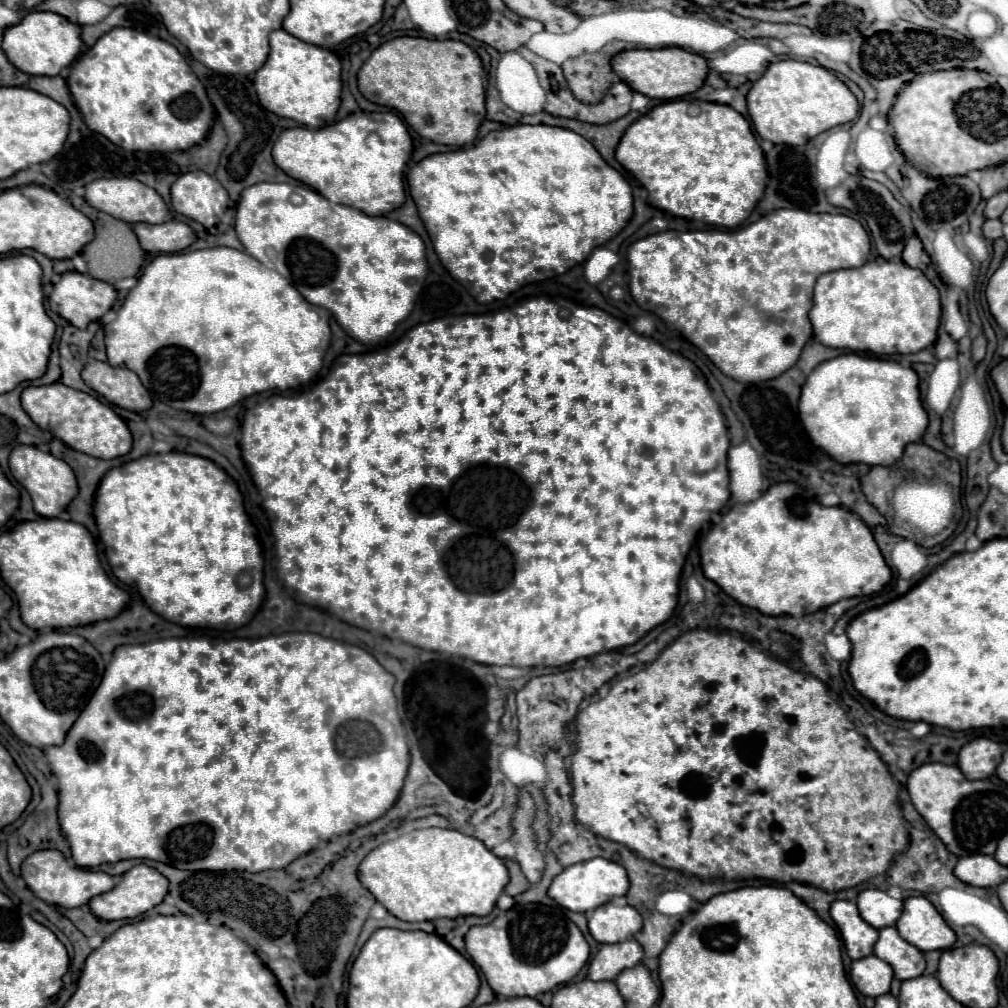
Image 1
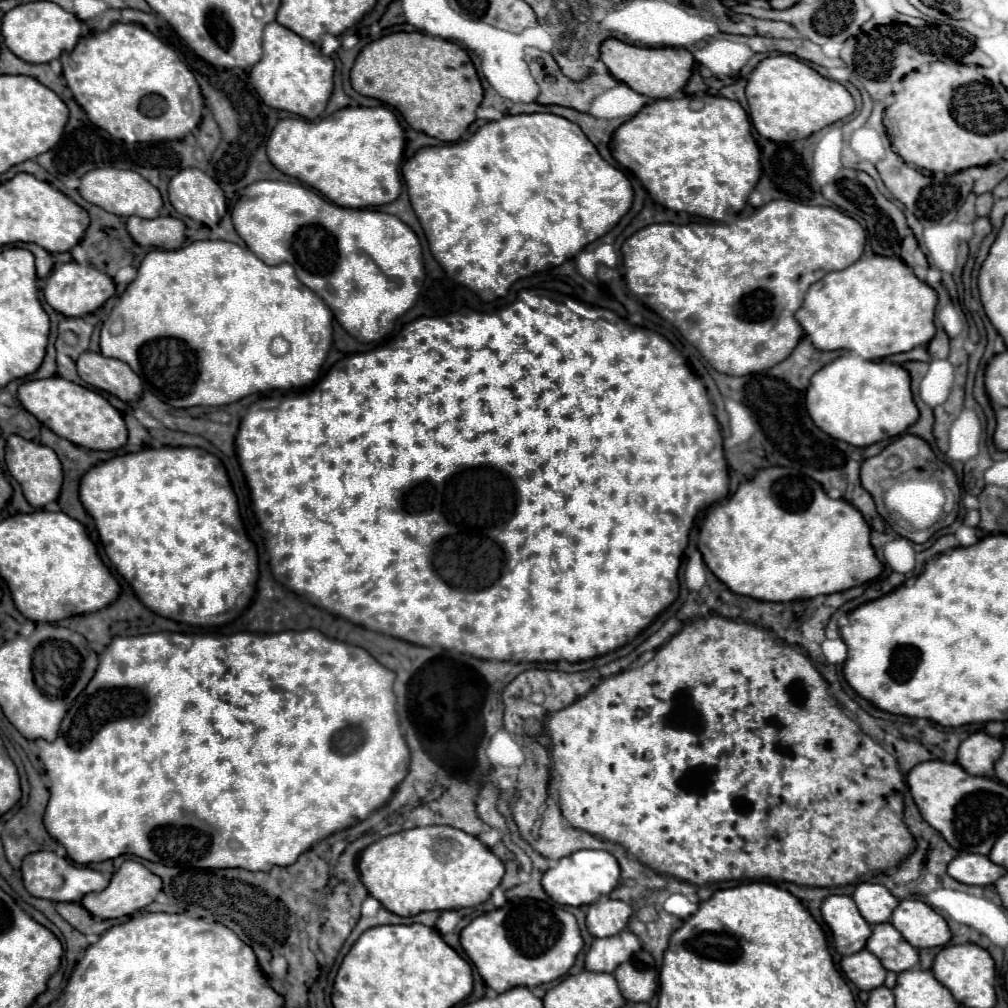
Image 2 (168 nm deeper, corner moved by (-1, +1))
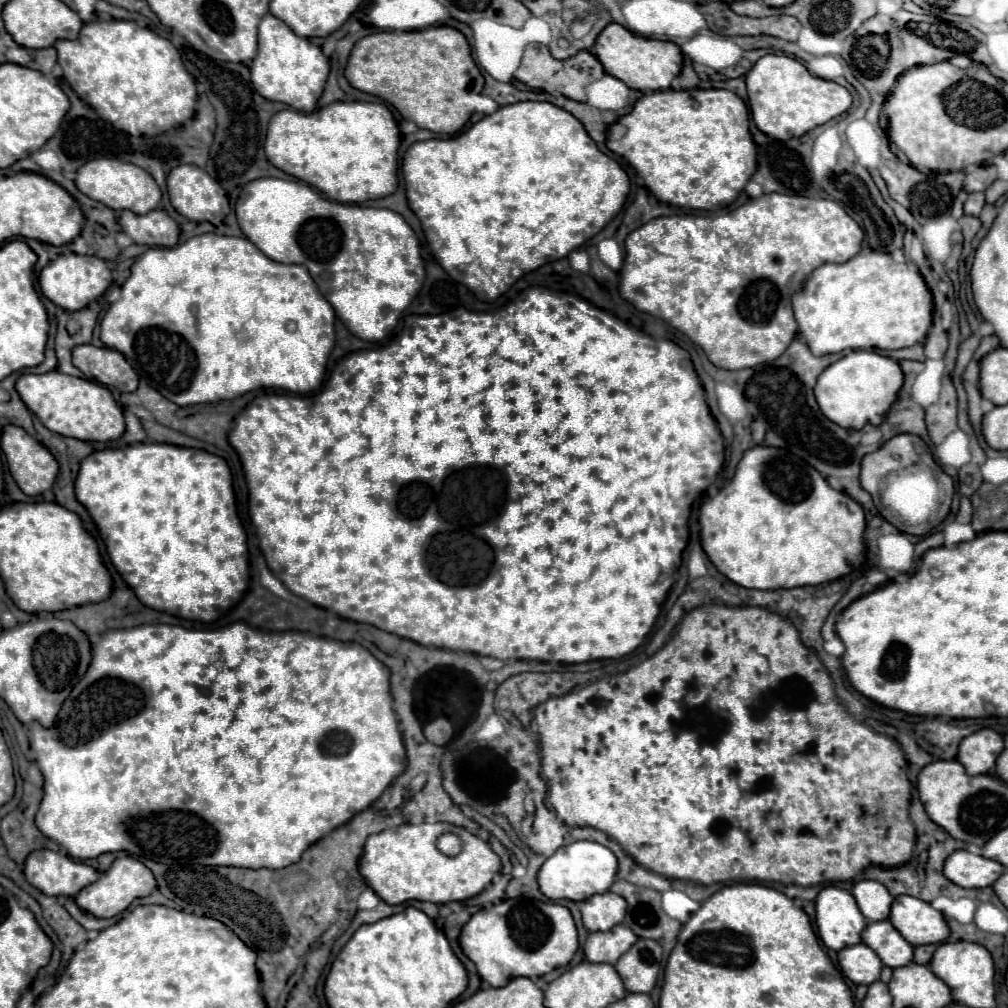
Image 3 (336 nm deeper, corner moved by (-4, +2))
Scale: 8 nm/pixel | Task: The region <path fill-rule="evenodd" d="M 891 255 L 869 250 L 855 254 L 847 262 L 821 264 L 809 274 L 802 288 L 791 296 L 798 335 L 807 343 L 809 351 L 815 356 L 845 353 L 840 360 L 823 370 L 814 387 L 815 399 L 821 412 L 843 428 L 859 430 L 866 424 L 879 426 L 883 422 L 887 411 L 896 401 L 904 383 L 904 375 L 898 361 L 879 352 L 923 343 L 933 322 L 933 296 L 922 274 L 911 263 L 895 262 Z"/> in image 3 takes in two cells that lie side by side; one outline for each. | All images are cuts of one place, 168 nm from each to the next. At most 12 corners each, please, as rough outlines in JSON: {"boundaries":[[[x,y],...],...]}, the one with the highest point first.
{"boundaries":[[[869,250],[793,293],[812,354],[924,342],[933,296]],[[853,350],[817,377],[831,422],[879,426],[903,372],[878,350]]]}

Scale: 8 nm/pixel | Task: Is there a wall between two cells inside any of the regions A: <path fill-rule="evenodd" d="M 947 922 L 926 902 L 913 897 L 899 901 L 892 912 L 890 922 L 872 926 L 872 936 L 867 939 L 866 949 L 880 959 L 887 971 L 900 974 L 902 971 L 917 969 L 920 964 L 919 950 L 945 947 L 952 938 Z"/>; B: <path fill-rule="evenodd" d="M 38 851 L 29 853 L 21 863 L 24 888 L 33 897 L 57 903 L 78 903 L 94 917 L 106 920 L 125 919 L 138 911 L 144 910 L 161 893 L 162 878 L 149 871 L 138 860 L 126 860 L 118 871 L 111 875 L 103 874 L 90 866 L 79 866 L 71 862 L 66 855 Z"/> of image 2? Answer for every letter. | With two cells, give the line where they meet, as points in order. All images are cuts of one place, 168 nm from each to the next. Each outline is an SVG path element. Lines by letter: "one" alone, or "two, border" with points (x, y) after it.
A: two, border (891, 922), (901, 936), (918, 950)
B: two, border (109, 876), (104, 888), (89, 892), (81, 901)

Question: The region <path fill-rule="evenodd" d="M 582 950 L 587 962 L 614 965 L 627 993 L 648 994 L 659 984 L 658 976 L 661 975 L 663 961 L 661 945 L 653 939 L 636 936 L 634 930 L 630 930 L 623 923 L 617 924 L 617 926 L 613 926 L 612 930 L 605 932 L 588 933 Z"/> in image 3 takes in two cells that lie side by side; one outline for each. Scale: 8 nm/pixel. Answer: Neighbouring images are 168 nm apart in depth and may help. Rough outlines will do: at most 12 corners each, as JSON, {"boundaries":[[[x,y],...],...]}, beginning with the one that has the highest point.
{"boundaries":[[[622,924],[588,933],[587,962],[615,965],[638,936]],[[637,942],[614,965],[627,993],[659,984],[662,947]]]}

